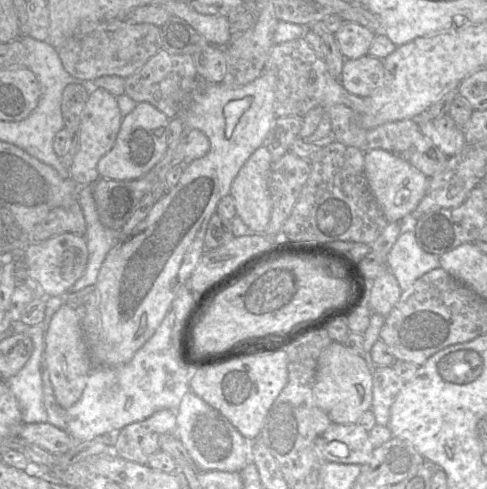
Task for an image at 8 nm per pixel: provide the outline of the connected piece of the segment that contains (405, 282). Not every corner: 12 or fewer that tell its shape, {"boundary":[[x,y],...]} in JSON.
{"boundary":[[414,231],[401,233],[386,257],[403,291],[439,268]]}

